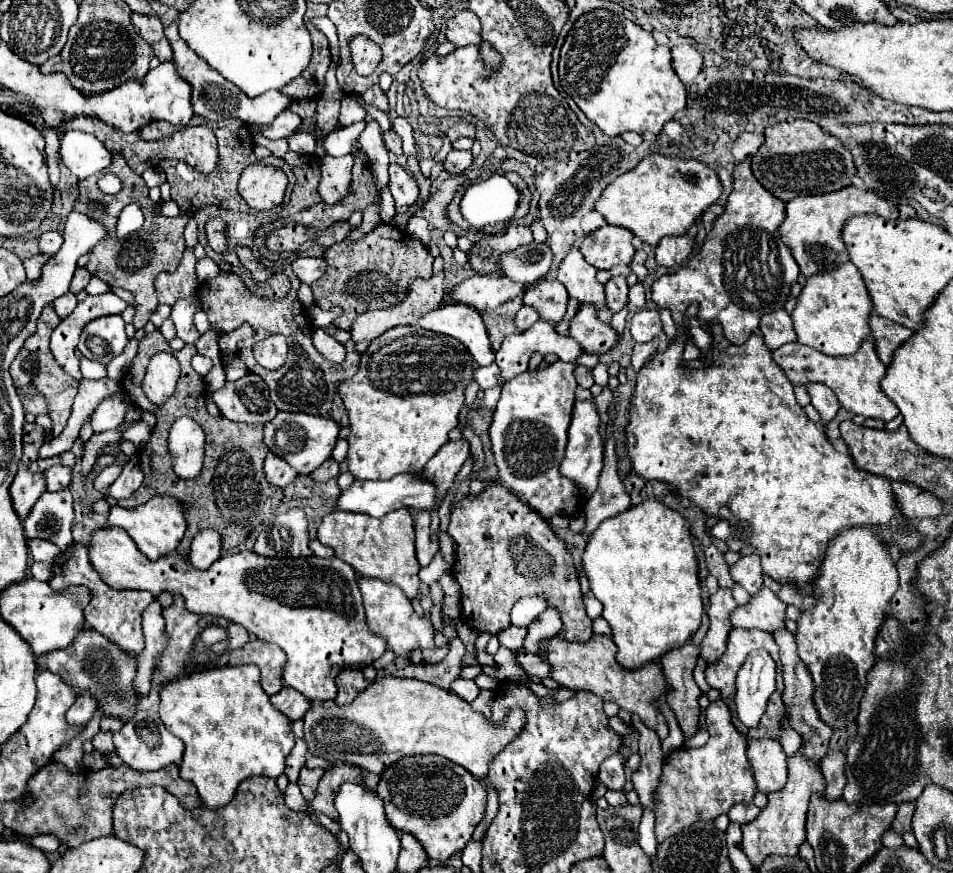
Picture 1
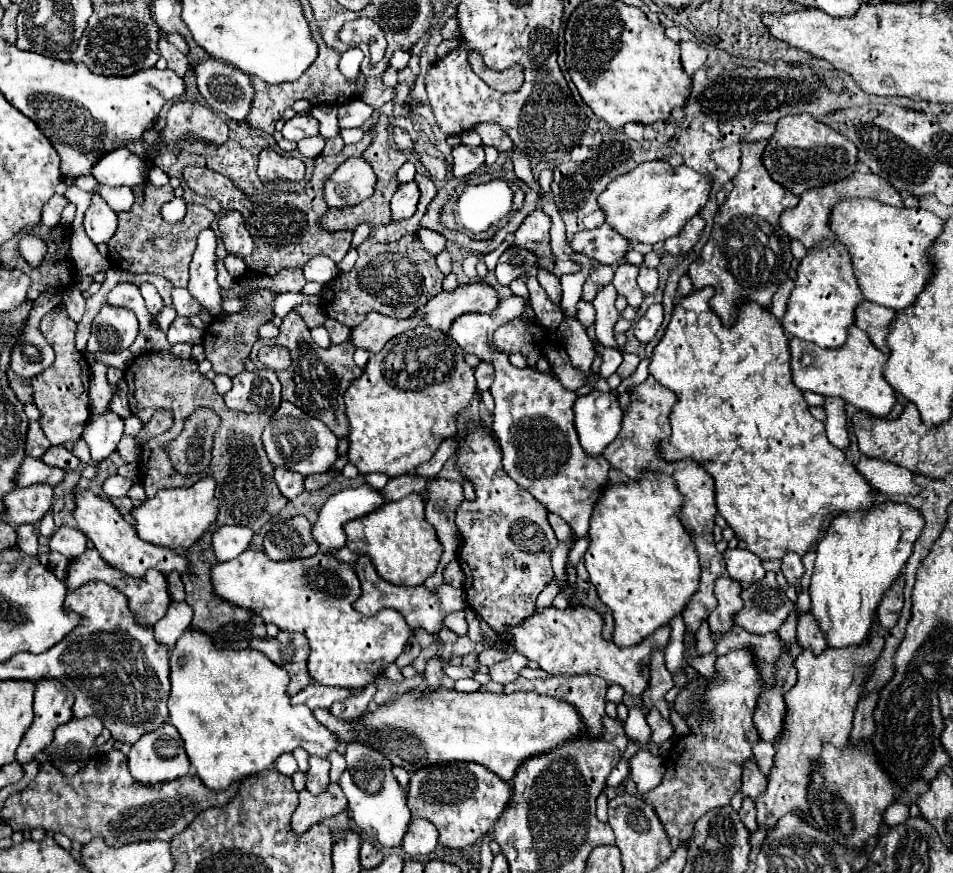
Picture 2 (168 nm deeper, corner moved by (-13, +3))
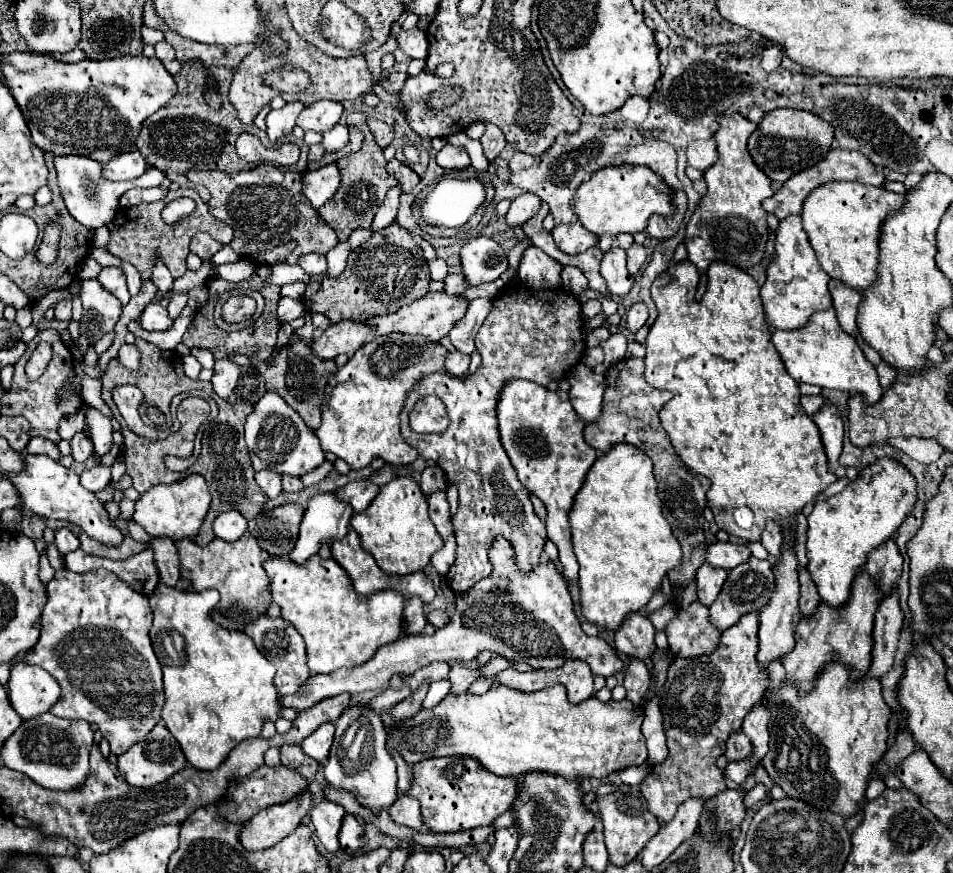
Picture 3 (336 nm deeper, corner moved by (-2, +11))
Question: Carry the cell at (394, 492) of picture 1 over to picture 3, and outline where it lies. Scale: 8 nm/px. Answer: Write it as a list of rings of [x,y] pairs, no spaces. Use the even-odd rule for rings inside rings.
[[[317,494],[309,500],[305,510],[299,538],[289,558],[295,564],[305,564],[317,550],[329,540],[341,540],[349,530],[349,520],[353,510],[349,504],[337,500],[335,494]]]

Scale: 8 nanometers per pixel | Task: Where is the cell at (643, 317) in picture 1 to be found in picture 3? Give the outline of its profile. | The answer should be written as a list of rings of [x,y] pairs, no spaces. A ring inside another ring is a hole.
[[[637,302],[637,304],[633,304],[631,308],[629,308],[629,312],[627,312],[627,328],[631,330],[631,332],[637,332],[645,322],[647,322],[647,306],[643,304],[643,302]]]

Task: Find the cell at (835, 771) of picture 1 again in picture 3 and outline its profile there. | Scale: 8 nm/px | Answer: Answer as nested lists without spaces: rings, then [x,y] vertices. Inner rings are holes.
[[[895,590],[889,596],[885,596],[875,614],[875,648],[867,676],[881,678],[893,666],[901,626],[903,626],[903,612],[899,606],[899,592]]]

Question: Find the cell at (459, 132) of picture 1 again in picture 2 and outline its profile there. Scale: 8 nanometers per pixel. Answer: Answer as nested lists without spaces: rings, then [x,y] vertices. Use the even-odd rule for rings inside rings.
[[[496,122],[478,124],[472,130],[480,134],[482,144],[486,144],[486,146],[494,146],[496,150],[510,150],[512,148],[512,140],[506,136],[506,132]]]

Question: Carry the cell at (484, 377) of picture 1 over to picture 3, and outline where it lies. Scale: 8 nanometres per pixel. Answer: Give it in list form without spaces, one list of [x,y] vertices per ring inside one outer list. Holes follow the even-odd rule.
[[[449,352],[445,358],[445,370],[453,376],[463,376],[467,374],[469,368],[469,356],[461,354],[461,352]]]

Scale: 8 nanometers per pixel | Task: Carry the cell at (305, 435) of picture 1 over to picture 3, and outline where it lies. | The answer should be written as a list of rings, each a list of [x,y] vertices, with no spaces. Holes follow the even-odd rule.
[[[267,392],[257,402],[253,414],[249,414],[245,424],[245,442],[255,470],[273,470],[277,474],[303,476],[325,462],[325,454],[315,432],[275,392]]]

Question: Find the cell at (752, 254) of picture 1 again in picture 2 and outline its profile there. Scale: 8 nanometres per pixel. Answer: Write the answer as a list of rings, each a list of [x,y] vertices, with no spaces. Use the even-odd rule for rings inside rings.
[[[764,140],[742,146],[742,168],[732,180],[734,188],[714,218],[712,236],[700,258],[692,262],[688,270],[694,290],[702,290],[706,286],[716,290],[710,306],[722,318],[724,326],[738,320],[738,312],[744,304],[756,302],[768,310],[776,288],[788,278],[790,262],[794,260],[790,236],[778,222],[784,210],[798,204],[798,198],[768,176],[768,170],[762,164],[764,148]]]

